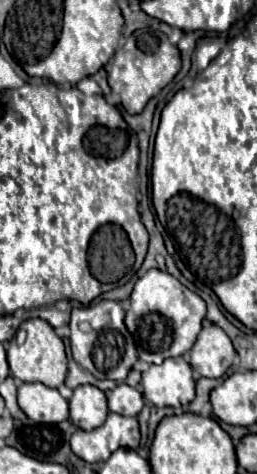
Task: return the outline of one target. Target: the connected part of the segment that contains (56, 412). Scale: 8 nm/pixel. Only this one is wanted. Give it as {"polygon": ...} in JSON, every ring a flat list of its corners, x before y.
{"polygon":[[41,382,19,384,19,406,37,424,57,424,69,418,69,404,57,388]]}

